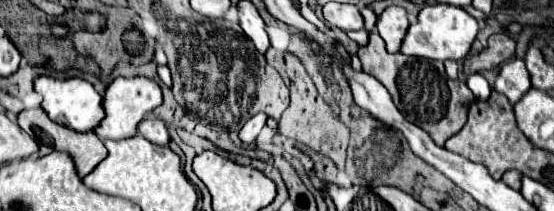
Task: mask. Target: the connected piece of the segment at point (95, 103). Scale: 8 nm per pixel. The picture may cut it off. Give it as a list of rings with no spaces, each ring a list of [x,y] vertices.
[[[40,76],[40,78],[34,80],[34,88],[42,96],[42,108],[44,108],[44,112],[56,124],[62,122],[64,126],[68,126],[72,130],[92,132],[102,122],[102,116],[106,116],[104,108],[102,108],[102,96],[96,92],[96,88],[90,82],[86,82],[82,78],[56,80],[56,78]]]

